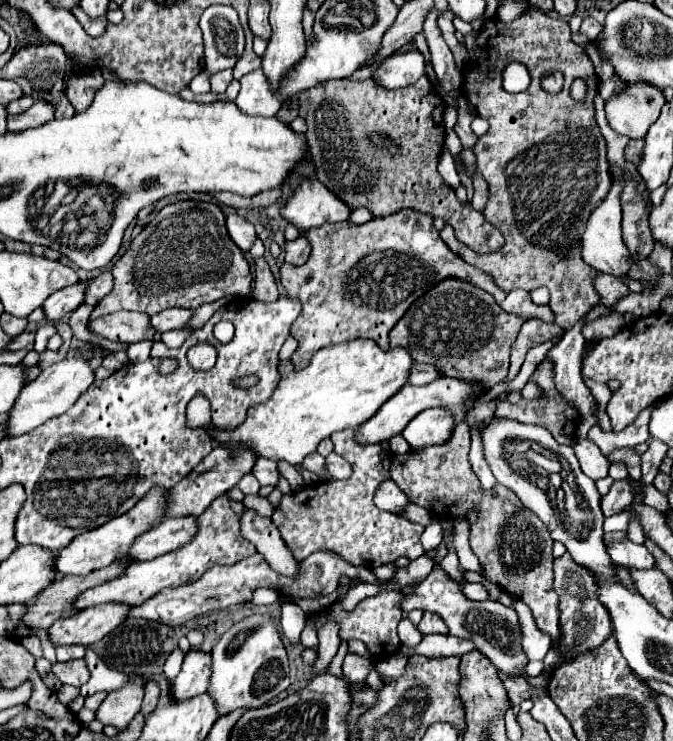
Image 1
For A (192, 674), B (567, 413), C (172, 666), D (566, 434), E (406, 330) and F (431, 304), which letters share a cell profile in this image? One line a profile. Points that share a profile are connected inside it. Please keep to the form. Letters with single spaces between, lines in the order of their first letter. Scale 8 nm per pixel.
A
B D
C
E F

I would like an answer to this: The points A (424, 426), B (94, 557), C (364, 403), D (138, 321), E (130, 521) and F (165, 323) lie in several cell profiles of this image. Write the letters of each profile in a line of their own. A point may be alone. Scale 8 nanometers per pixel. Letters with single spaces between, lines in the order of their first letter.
A
B E
C
D
F

